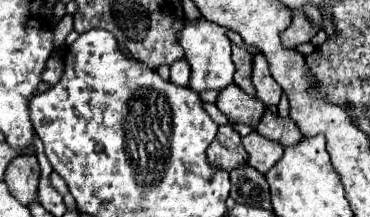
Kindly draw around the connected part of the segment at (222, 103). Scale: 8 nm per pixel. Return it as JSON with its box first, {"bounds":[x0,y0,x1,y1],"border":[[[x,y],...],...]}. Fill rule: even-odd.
{"bounds":[216,84,264,126],"border":[[[228,84],[228,88],[218,92],[216,106],[234,124],[252,124],[252,126],[256,126],[262,112],[264,112],[264,104],[258,98],[250,98],[244,90],[236,88],[236,84]]]}

